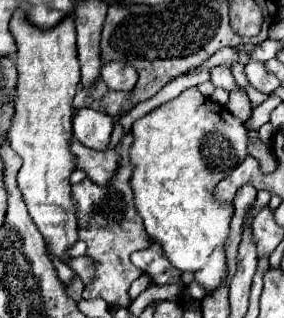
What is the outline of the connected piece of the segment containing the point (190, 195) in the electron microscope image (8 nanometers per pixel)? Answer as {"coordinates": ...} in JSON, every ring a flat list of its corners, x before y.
{"coordinates":[[187,88,177,98,157,106,133,124,133,144,129,148,133,174,129,184,133,190,135,208,143,218,149,238,163,246,169,262,181,272,195,272,195,282,199,282,207,294,223,282,227,270,223,244,229,236,229,222,233,216,233,208,217,204,211,192,213,186,217,186,221,178,229,176,247,156,247,134,243,124,245,122,241,118,203,96,197,88]]}

